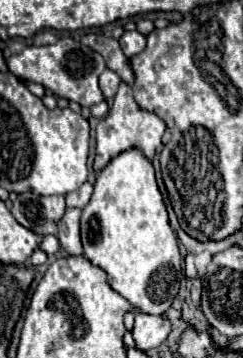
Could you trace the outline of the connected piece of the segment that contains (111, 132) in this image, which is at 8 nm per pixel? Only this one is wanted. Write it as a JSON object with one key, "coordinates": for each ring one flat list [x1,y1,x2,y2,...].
{"coordinates":[[127,83,119,85,119,91,115,95,113,107,109,109,109,113,99,119,97,125,97,155,95,155,95,171,101,171,107,161,111,157,115,157,117,153,129,149,129,147,141,147,143,153,153,159,157,153,157,147,161,145,161,137,165,133,165,121,161,117,157,117,155,113,149,113,145,109,141,109,133,97,133,89]]}

